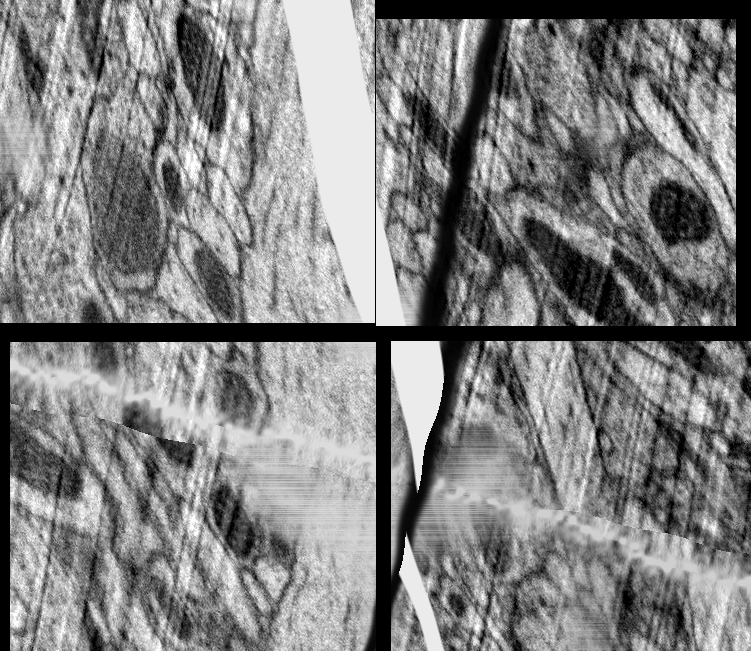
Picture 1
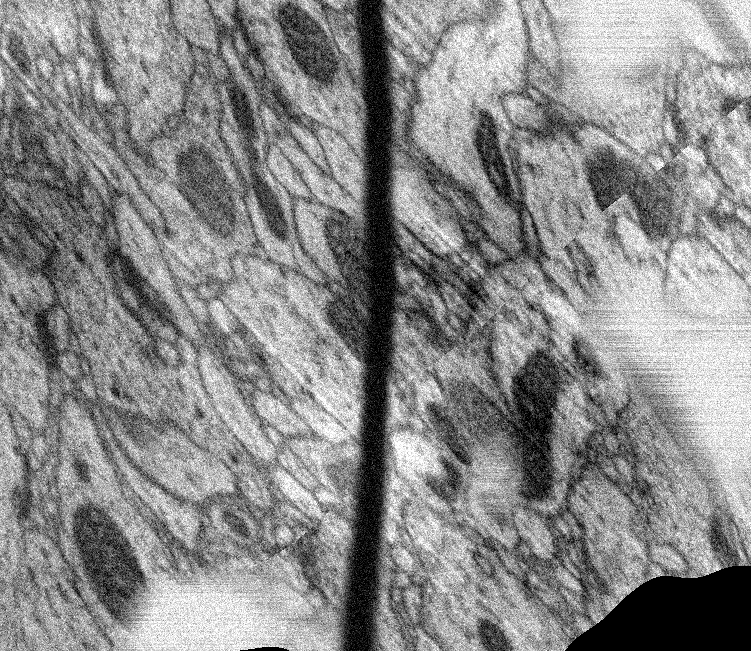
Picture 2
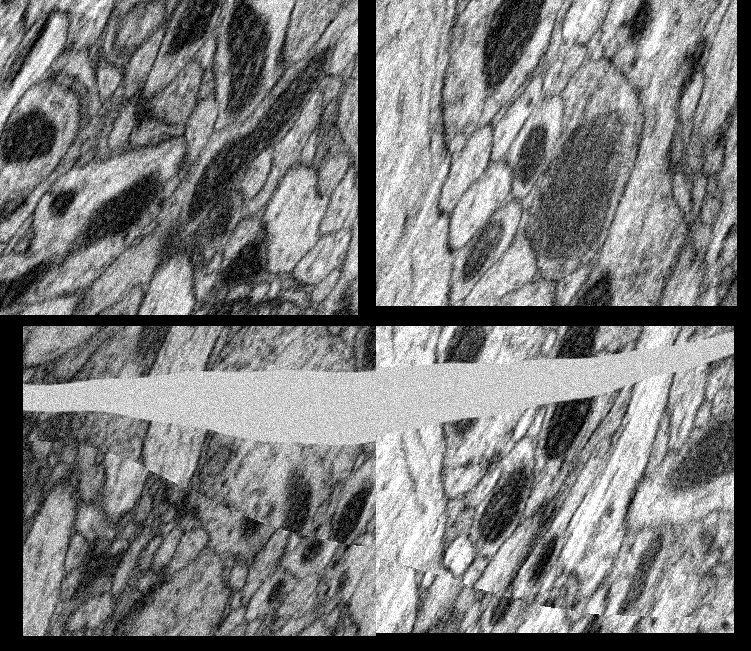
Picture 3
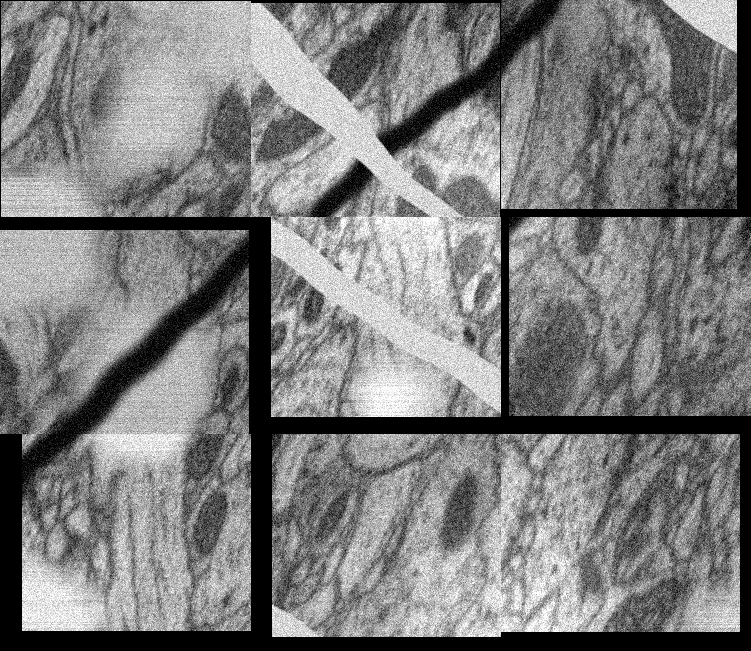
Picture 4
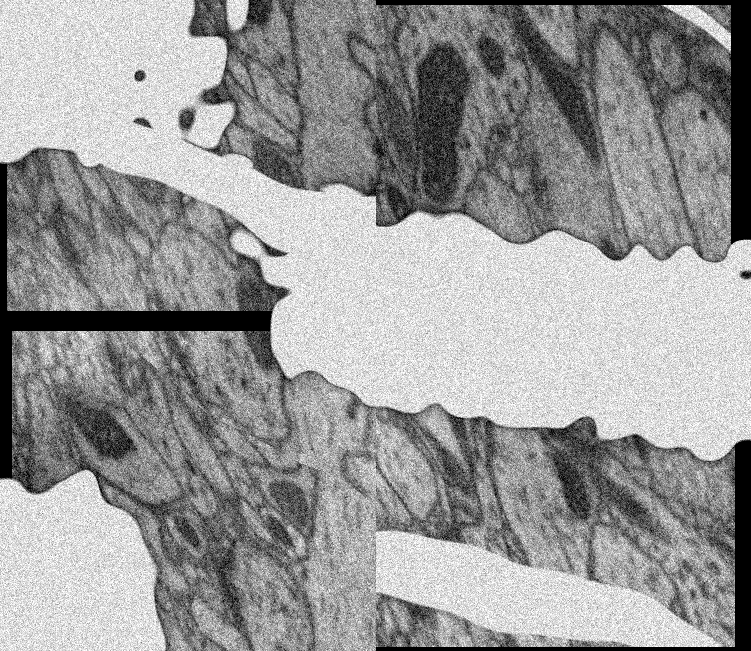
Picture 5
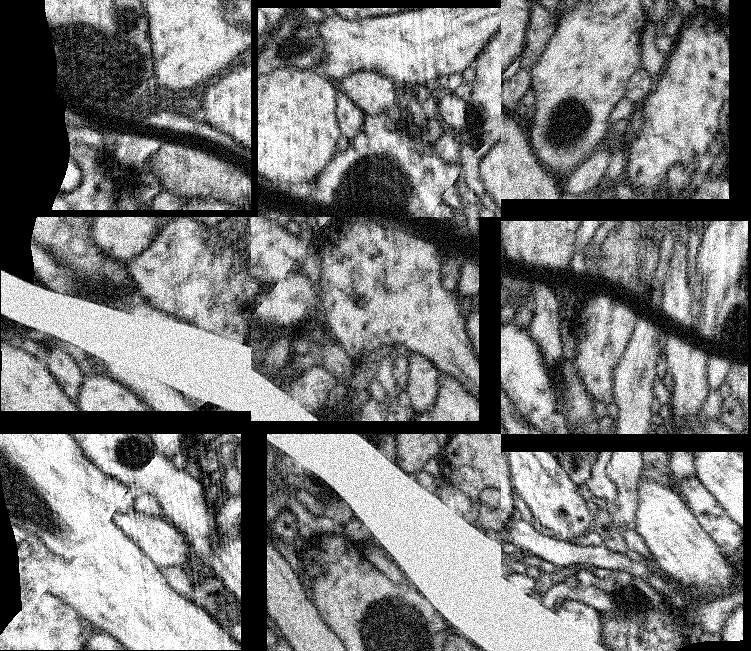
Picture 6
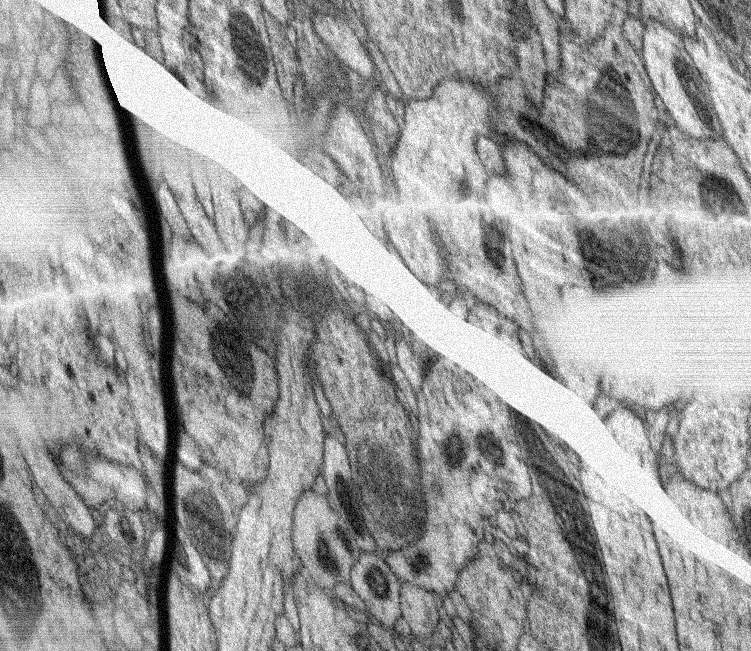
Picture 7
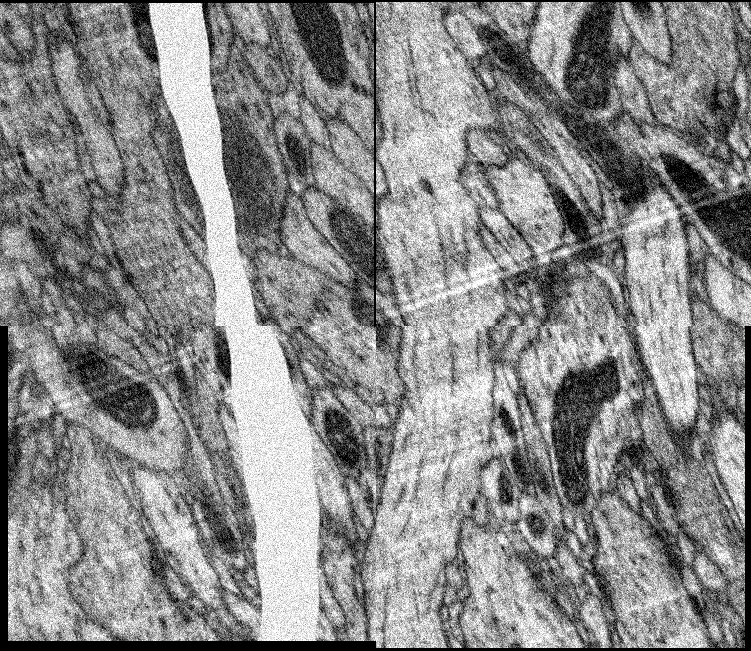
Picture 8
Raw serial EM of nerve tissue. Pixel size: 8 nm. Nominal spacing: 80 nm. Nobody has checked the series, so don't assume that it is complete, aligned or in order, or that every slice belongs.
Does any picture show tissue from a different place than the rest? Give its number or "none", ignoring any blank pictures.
6

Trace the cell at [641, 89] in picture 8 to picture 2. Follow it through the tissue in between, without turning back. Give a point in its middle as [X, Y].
[545, 46]

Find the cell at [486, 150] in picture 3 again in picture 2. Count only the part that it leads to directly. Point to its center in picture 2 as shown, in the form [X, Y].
[349, 171]

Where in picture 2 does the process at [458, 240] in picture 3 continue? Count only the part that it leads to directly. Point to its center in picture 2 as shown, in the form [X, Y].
[326, 191]

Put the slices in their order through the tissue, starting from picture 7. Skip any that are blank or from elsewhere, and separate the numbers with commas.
7, 2, 5, 4, 8, 1, 3

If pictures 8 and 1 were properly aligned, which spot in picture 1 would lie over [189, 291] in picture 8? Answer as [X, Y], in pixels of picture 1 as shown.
[96, 348]

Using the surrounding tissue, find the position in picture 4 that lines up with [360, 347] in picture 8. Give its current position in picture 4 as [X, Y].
[243, 561]

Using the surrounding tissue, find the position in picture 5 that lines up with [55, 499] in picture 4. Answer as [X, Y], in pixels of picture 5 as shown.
[386, 614]

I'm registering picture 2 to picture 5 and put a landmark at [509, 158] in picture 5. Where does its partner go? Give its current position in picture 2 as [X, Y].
[608, 455]

